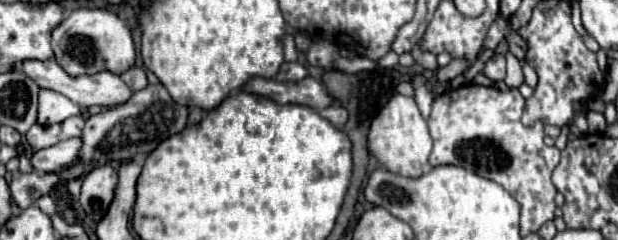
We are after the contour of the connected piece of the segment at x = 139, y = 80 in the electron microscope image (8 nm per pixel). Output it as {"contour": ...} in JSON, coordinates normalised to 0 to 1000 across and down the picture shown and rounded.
{"contour":[[[212,279],[206,288],[202,304],[196,304],[196,329],[215,371],[215,379],[225,379],[225,371],[235,371],[238,363],[238,321],[235,321],[235,296],[228,279]]]}

